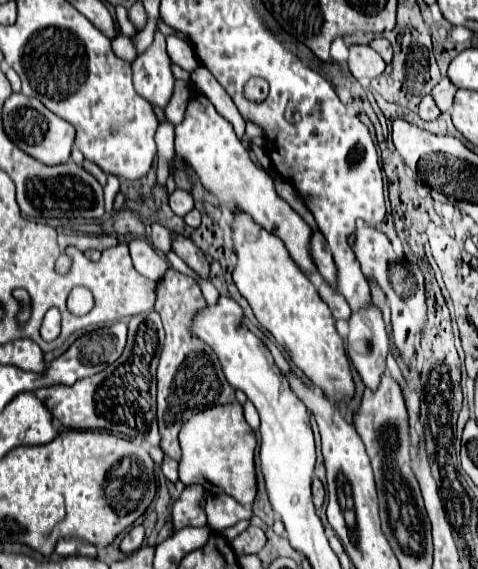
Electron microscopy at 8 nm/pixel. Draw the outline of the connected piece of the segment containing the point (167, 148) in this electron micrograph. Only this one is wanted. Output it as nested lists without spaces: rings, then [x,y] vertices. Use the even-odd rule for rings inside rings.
[[[164,122],[158,126],[156,132],[156,146],[158,146],[158,184],[166,190],[168,180],[168,162],[174,158],[174,124]]]

